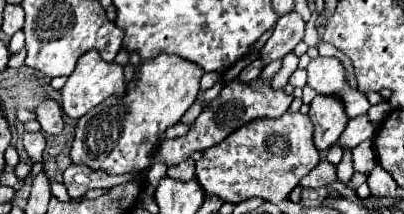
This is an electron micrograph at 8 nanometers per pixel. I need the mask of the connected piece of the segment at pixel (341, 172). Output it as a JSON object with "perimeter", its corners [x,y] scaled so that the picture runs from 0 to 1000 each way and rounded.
{"perimeter":[[[851,696],[851,734],[847,752],[837,762],[837,846],[847,846],[851,864],[866,864],[866,836],[876,818],[876,790],[871,790],[871,734],[866,734],[866,696]]]}

